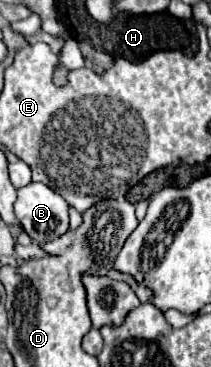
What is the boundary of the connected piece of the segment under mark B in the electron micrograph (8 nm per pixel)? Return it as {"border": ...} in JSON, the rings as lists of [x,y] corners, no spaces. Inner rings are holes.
{"border":[[[30,182],[18,190],[16,218],[24,232],[38,244],[56,240],[68,232],[68,202],[46,184]]]}

